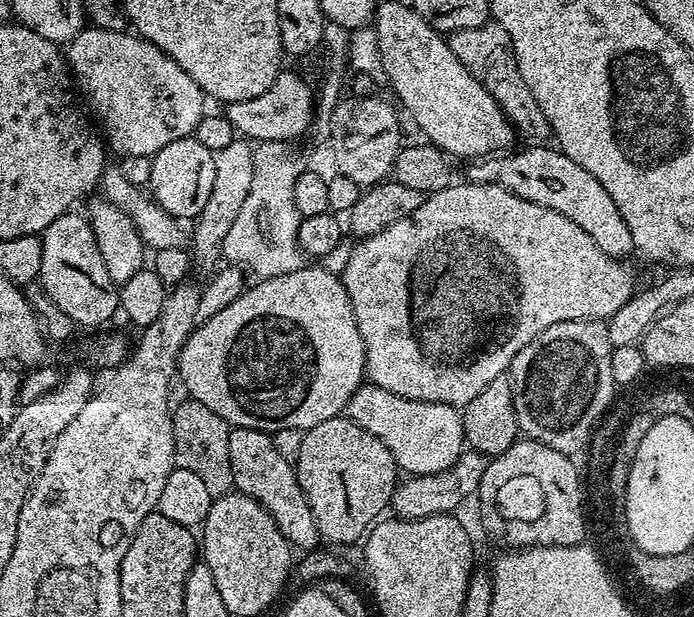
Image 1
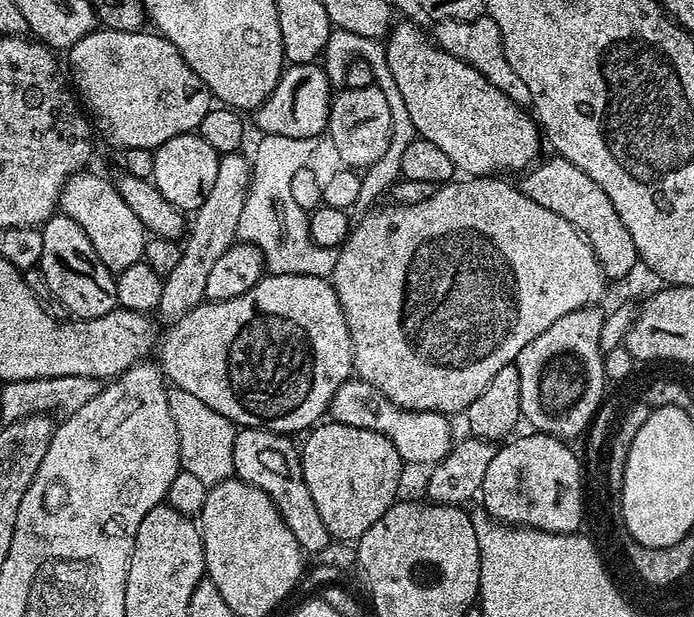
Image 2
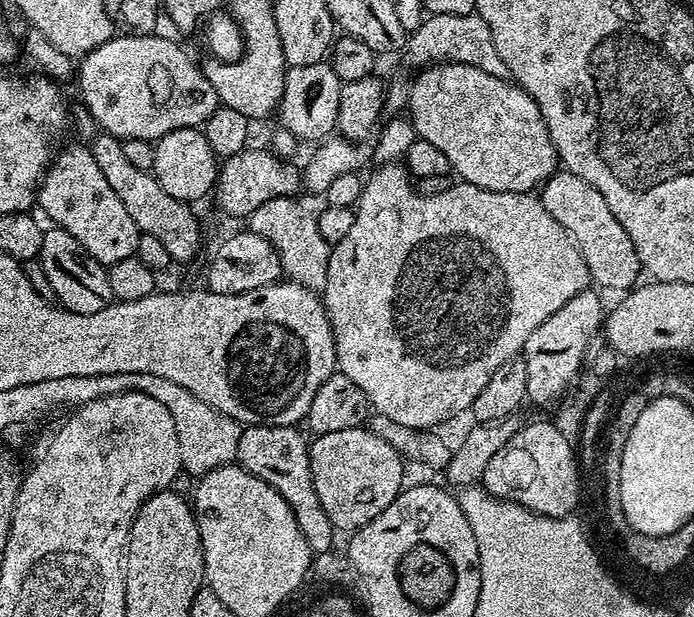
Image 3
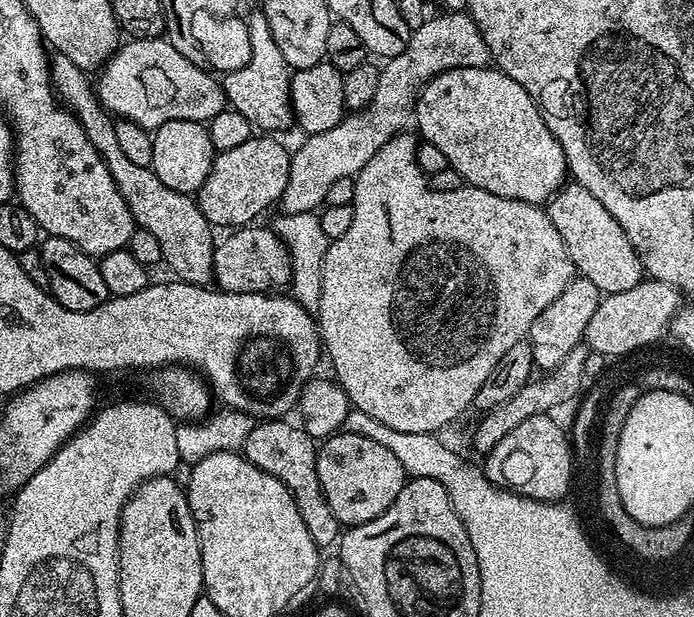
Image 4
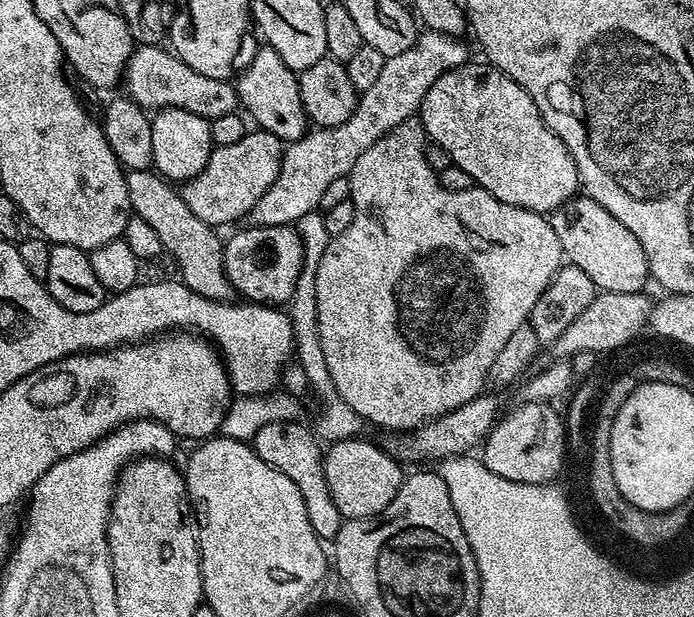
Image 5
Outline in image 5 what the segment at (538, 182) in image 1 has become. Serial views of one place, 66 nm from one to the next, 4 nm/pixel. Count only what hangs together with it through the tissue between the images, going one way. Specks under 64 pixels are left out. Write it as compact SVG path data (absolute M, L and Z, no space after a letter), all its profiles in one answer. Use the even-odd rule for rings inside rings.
M577 194L555 208L550 219L554 234L558 234L560 249L564 251L564 260L584 271L596 289L618 294L634 294L647 289L650 273L642 245L606 206L598 206L598 202L586 194Z

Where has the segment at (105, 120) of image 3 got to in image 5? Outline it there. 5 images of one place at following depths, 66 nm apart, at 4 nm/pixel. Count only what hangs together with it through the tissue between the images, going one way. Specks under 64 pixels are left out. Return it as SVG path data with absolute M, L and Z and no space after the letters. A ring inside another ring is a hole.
M140 46L133 51L126 69L127 84L127 95L135 104L145 110L181 108L199 116L211 117L213 114L221 112L235 112L238 108L235 83L218 78L206 78L206 74L198 74L198 70L190 70L190 66L186 66L186 62L182 62L175 52L164 46Z

